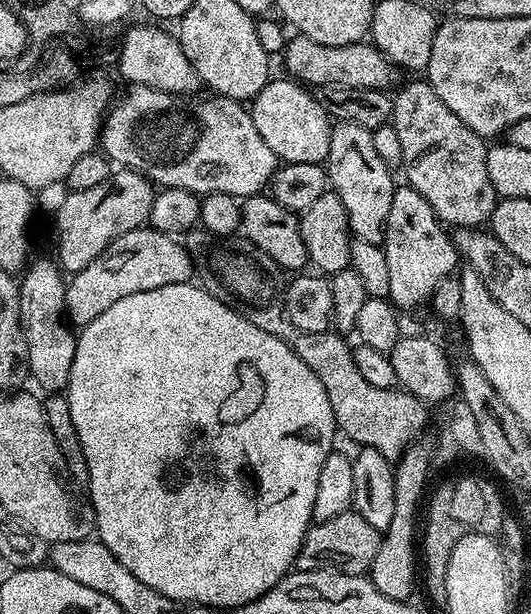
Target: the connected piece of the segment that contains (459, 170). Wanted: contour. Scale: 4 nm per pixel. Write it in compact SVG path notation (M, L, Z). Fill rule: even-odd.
M425 80L411 82L400 88L399 95L394 95L391 122L401 140L401 170L407 173L406 185L421 192L439 221L448 227L482 227L490 219L497 201L489 180L488 143L461 124Z

